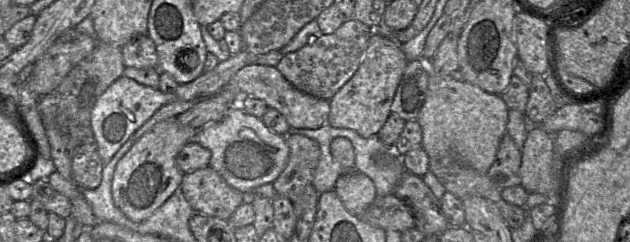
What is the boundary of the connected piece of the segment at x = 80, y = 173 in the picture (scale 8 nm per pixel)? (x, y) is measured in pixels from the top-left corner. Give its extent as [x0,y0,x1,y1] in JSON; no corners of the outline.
[71,144,104,189]

